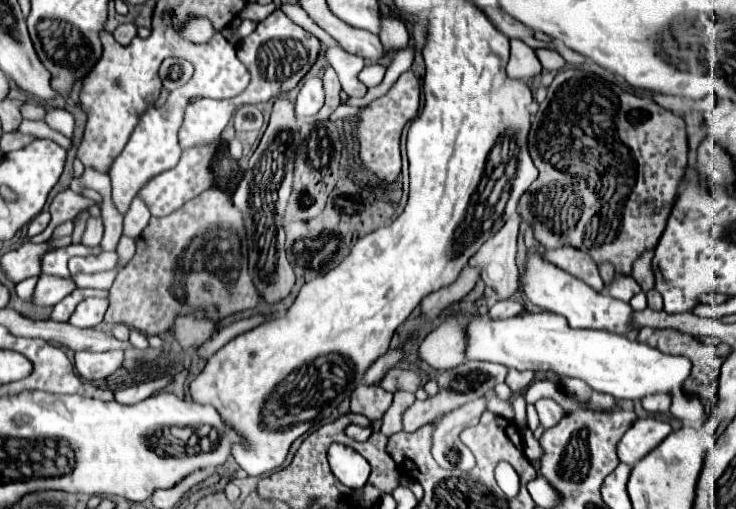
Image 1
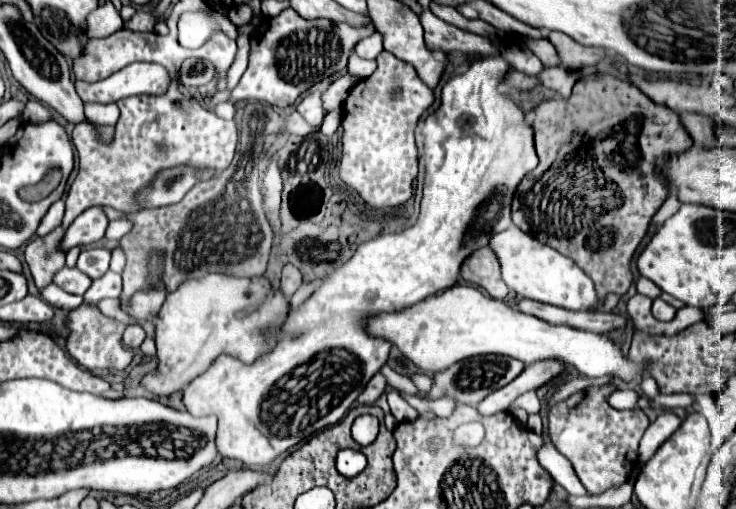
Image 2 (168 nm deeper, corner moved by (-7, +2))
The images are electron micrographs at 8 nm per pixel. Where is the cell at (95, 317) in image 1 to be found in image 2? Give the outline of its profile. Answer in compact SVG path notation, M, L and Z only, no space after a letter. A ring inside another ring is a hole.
M108 270L104 276L100 276L98 280L92 282L88 292L84 294L84 302L96 304L102 298L120 298L120 292L122 292L122 278L120 278L120 274Z

